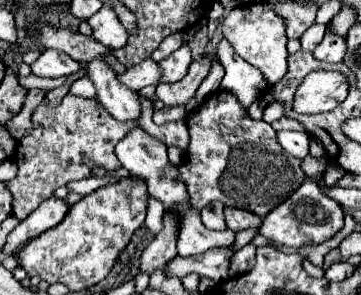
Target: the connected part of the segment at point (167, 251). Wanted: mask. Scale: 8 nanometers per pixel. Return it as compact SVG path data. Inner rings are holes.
M166 213L164 215L164 229L160 231L158 237L142 251L140 257L140 271L146 275L152 275L156 269L162 269L168 261L172 261L176 253L176 223L174 215Z

